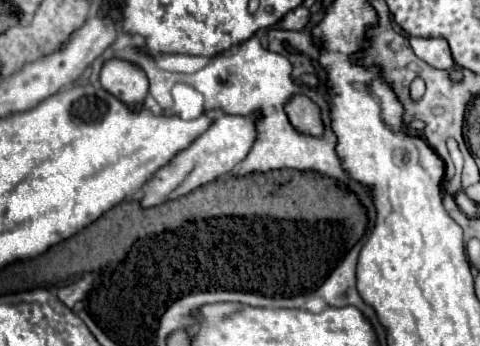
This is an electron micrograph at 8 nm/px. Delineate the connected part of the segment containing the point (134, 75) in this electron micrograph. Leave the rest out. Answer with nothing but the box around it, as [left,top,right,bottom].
[101,59,149,107]

